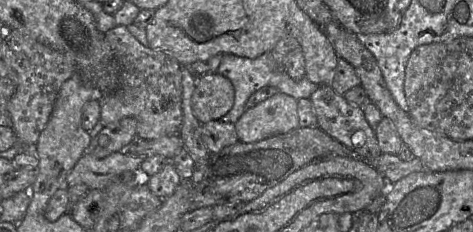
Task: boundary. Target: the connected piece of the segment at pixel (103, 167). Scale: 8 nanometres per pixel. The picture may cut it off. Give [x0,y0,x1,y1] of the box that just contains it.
[66,152,144,189]

